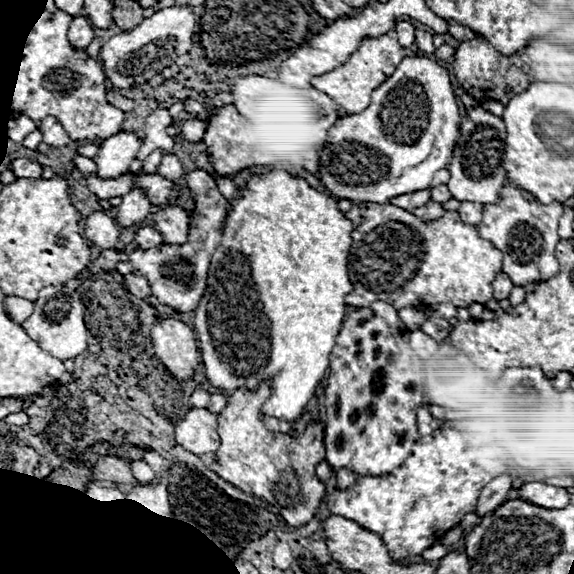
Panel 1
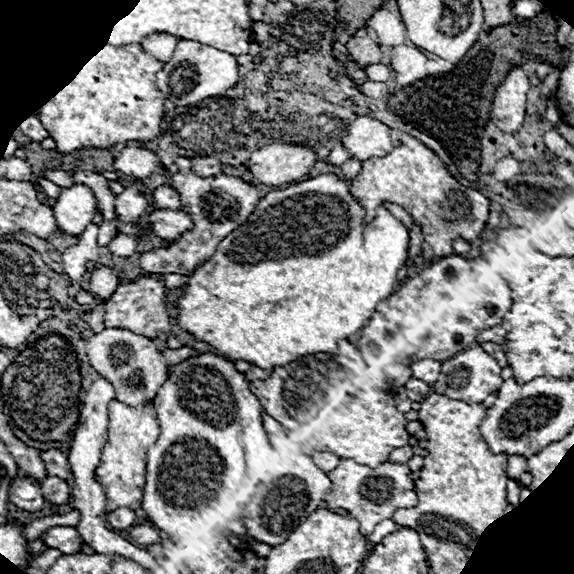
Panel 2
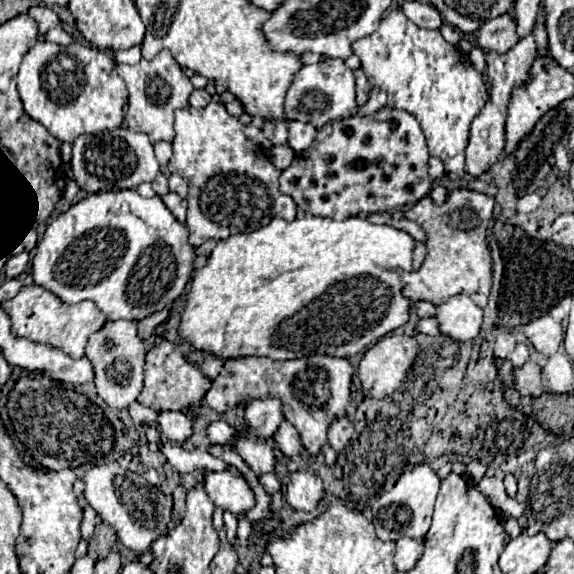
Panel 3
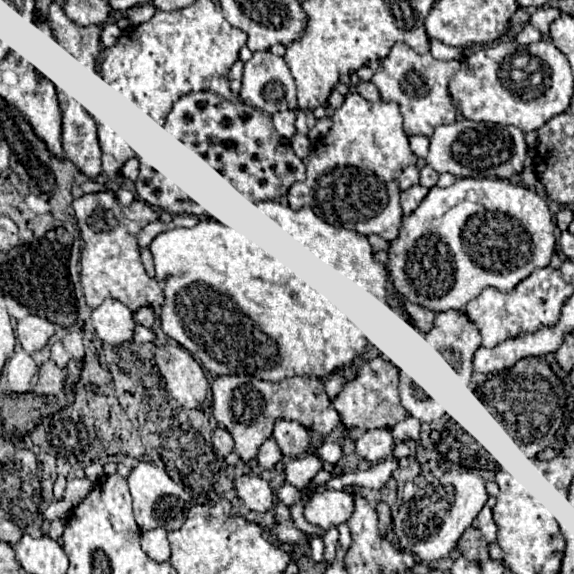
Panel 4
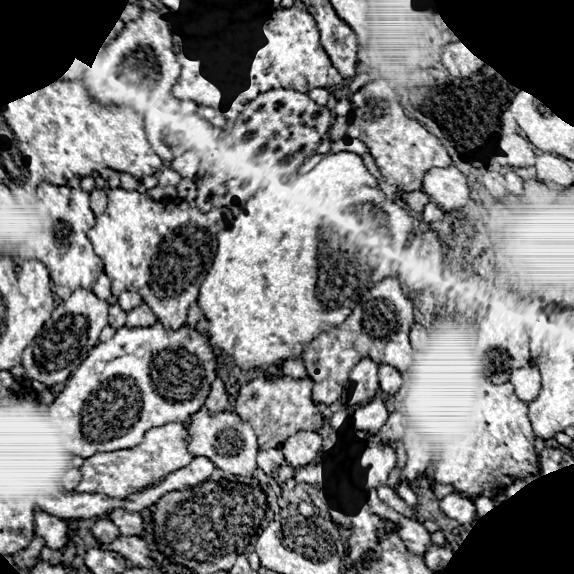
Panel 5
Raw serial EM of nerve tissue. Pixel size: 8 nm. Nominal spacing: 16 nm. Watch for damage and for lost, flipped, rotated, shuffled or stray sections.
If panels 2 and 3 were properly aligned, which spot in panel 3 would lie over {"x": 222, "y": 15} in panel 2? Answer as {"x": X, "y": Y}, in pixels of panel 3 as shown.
{"x": 464, "y": 512}

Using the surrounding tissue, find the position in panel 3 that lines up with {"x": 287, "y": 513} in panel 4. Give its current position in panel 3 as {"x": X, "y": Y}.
{"x": 272, "y": 505}

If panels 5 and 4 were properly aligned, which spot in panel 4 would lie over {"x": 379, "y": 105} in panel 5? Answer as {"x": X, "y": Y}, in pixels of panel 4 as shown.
{"x": 96, "y": 220}

